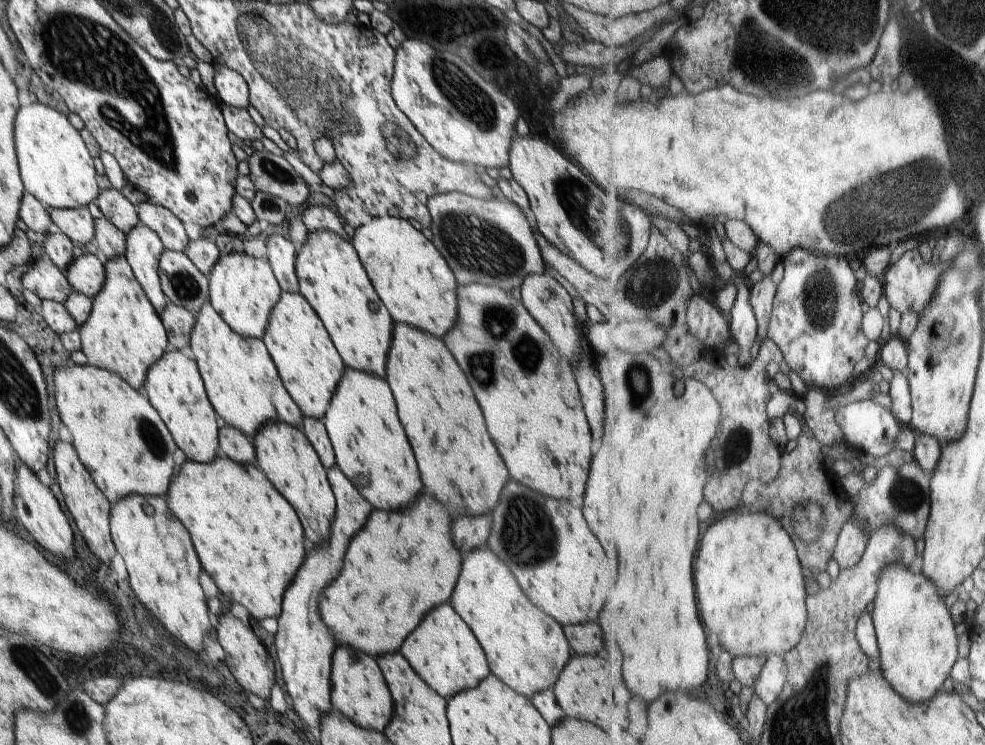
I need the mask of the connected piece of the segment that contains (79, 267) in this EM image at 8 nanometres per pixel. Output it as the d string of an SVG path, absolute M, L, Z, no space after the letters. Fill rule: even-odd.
M84 252L72 261L68 270L64 271L66 280L76 292L84 294L86 298L96 298L102 290L106 278L106 268L96 255Z

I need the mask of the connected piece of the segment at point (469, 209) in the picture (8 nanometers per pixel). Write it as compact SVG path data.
M494 186L489 200L456 191L440 193L427 200L431 215L432 242L454 272L462 286L472 282L500 286L502 290L514 290L521 286L528 274L546 272L540 256L536 232L524 210L510 202L501 190Z

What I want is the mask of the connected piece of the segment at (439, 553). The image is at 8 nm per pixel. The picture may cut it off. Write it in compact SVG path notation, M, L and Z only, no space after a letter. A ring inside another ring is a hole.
M424 491L418 500L400 512L372 509L369 516L364 528L348 543L338 578L332 580L320 596L320 618L334 634L338 645L352 646L376 658L398 651L424 615L450 598L460 578L465 555L458 554L452 546L452 530L448 526L452 520L448 512L428 492Z

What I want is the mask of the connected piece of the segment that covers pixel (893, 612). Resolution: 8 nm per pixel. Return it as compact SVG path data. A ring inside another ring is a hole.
M894 562L884 569L880 578L880 592L876 598L874 616L879 632L880 646L882 649L881 662L884 662L884 672L888 680L900 690L904 696L912 698L914 702L928 702L936 698L936 694L944 688L962 658L962 636L958 636L958 623L952 608L948 608L946 597L940 594L940 588L924 571L916 574L904 562Z

